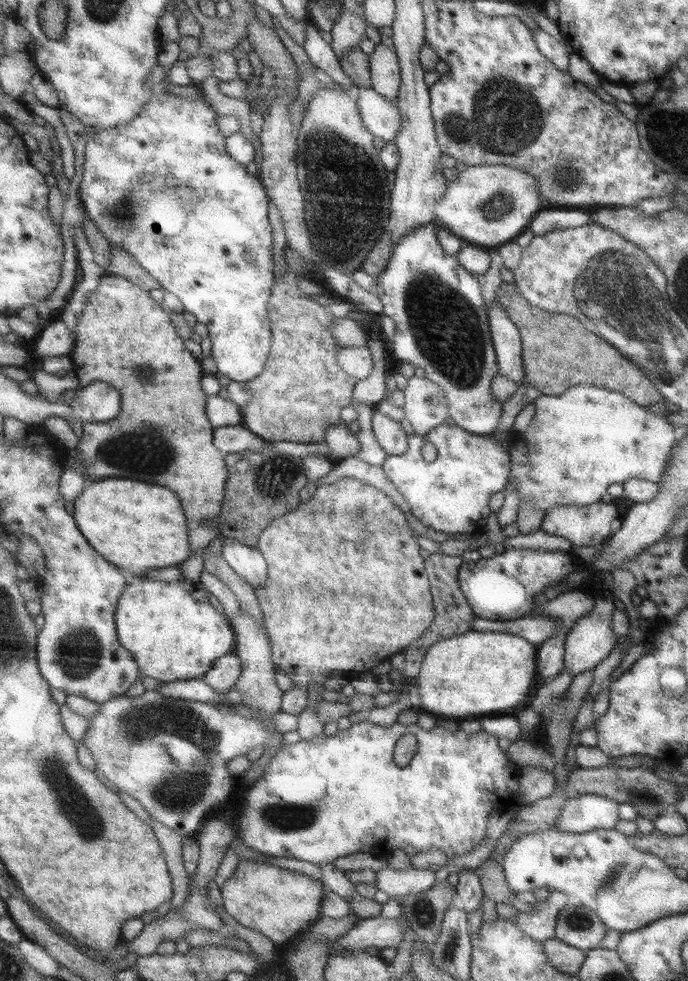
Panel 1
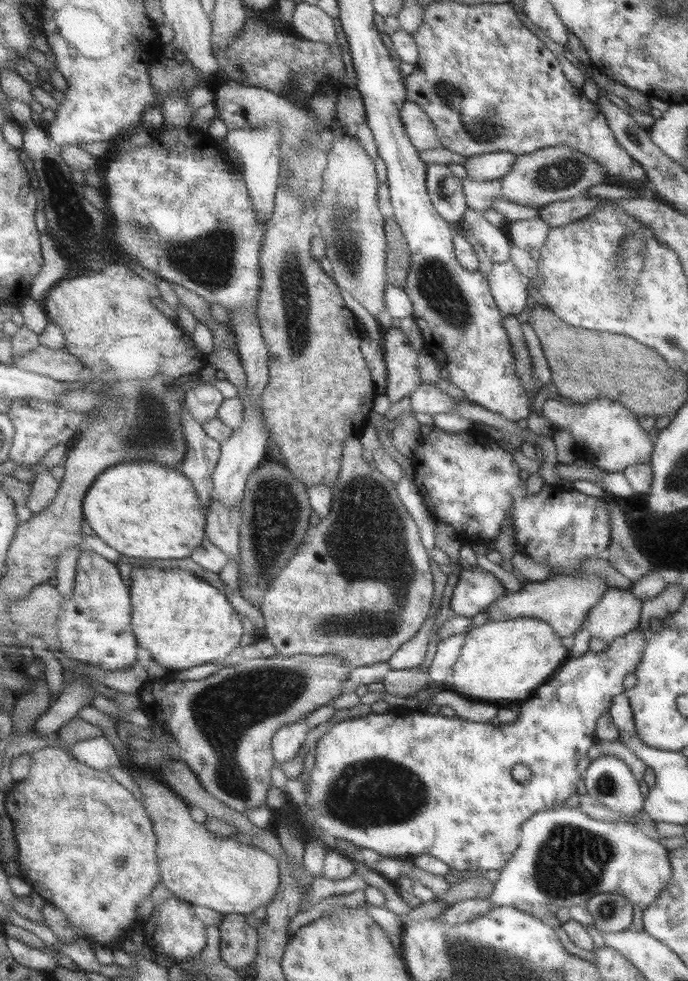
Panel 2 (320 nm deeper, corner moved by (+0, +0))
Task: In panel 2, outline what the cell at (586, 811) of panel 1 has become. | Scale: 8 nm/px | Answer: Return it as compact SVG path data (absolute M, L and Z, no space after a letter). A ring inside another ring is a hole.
M614 753L591 760L582 779L587 793L604 806L623 815L638 815L644 792L632 769Z

